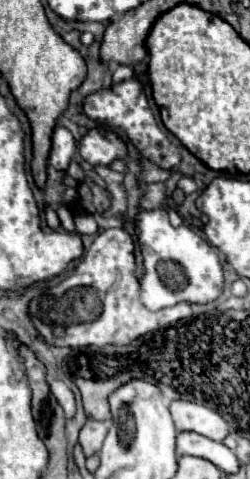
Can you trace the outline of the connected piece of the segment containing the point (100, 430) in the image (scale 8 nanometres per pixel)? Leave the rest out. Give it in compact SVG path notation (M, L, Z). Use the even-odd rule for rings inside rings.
M88 420L84 424L84 428L80 430L80 446L82 446L82 452L84 452L86 458L98 454L106 434L108 434L108 426L104 422Z

